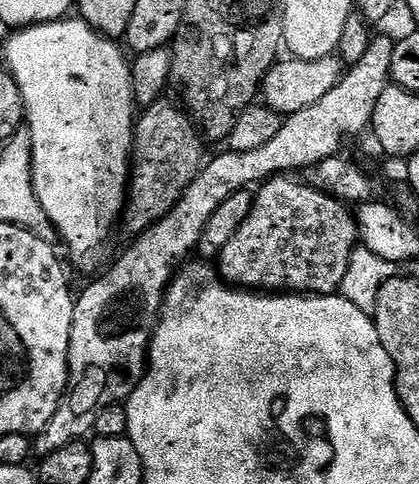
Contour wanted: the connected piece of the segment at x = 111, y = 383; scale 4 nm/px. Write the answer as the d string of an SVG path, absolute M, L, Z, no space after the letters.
M373 36L366 55L345 72L334 91L322 95L318 103L285 116L282 131L278 131L270 143L254 151L223 151L213 161L211 158L201 168L194 183L186 187L178 204L161 221L155 221L139 234L133 240L136 242L93 285L86 286L81 297L79 294L75 298L74 319L70 327L68 382L58 403L58 411L43 431L35 434L34 453L37 458L58 451L58 447L66 447L66 443L87 438L87 433L93 432L96 412L107 405L123 402L144 376L152 333L160 319L164 294L172 283L174 270L189 260L188 252L199 246L206 223L210 223L214 211L218 211L230 195L259 186L269 177L300 171L296 169L308 171L337 156L347 137L359 138L371 126L374 106L392 81L395 46L393 38Z

